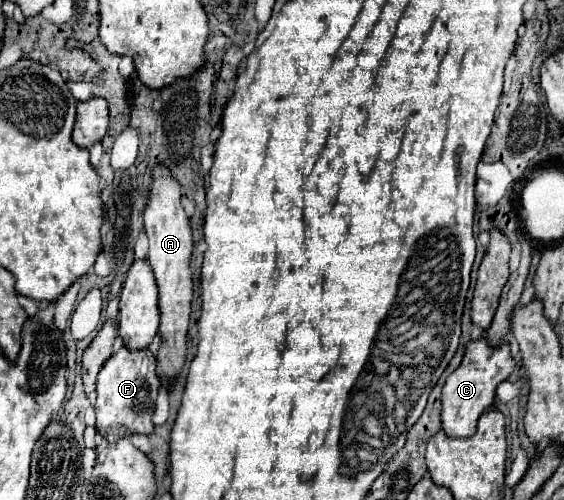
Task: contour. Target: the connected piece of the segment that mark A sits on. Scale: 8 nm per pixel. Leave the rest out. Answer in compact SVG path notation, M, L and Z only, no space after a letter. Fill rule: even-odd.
M154 165L150 179L150 199L144 211L144 229L150 239L148 261L154 269L154 277L160 291L160 337L162 349L158 351L158 375L164 381L174 379L180 373L180 367L186 357L186 333L190 323L190 301L192 301L192 273L190 273L190 255L192 255L192 233L190 221L182 207L182 191L172 171L166 165Z

